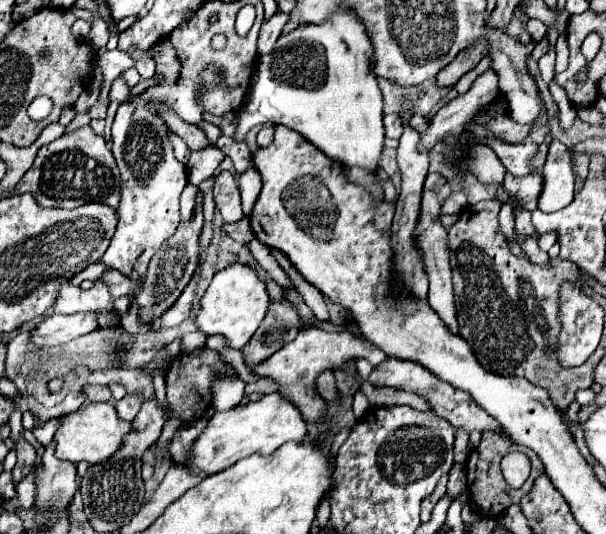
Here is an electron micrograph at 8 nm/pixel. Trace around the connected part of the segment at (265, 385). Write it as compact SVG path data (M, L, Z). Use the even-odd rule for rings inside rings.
M259 379L253 383L245 385L245 395L251 393L273 393L273 383L269 383L269 379Z

